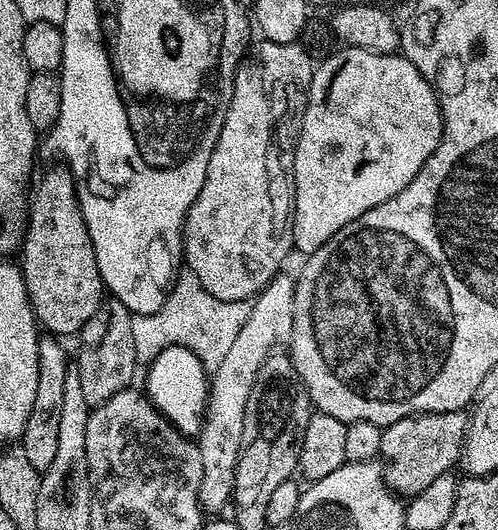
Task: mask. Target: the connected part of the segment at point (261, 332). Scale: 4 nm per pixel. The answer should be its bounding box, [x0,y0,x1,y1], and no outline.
[196,272,295,511]

